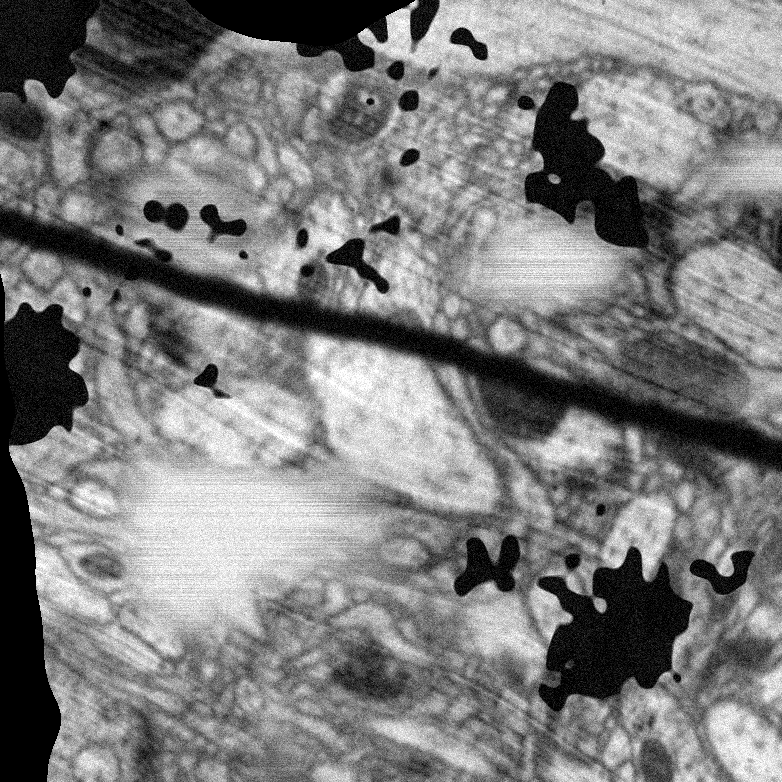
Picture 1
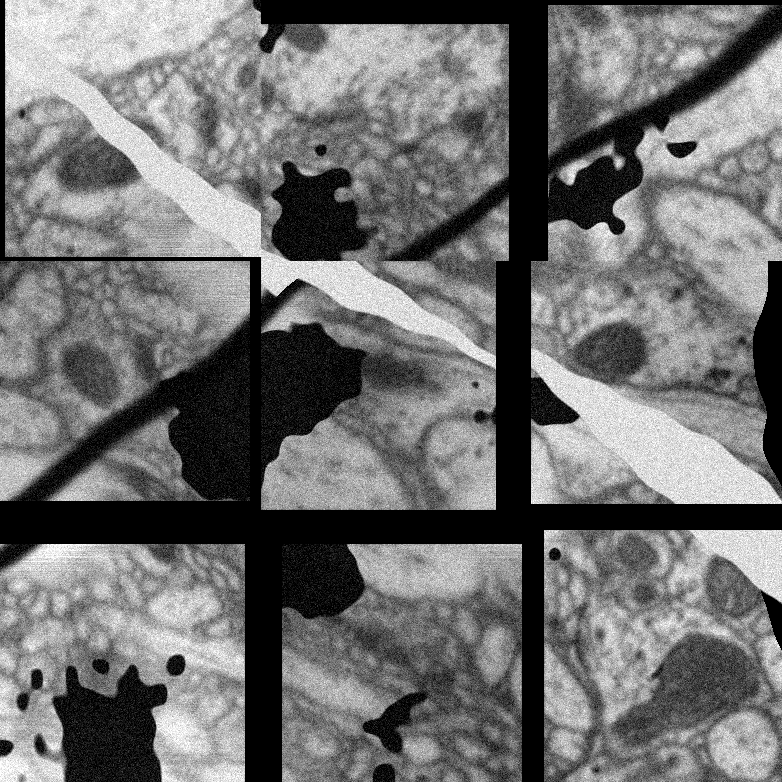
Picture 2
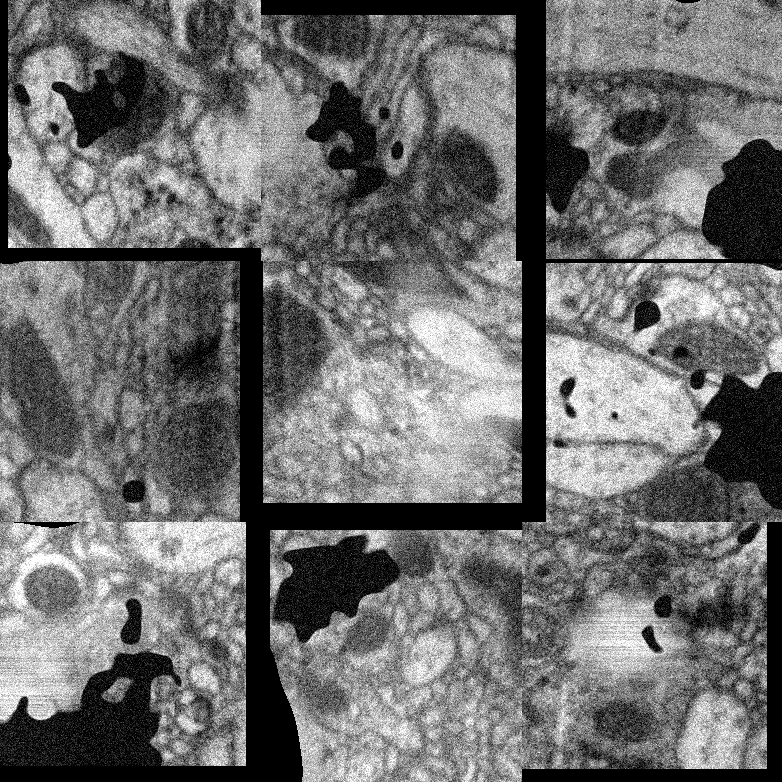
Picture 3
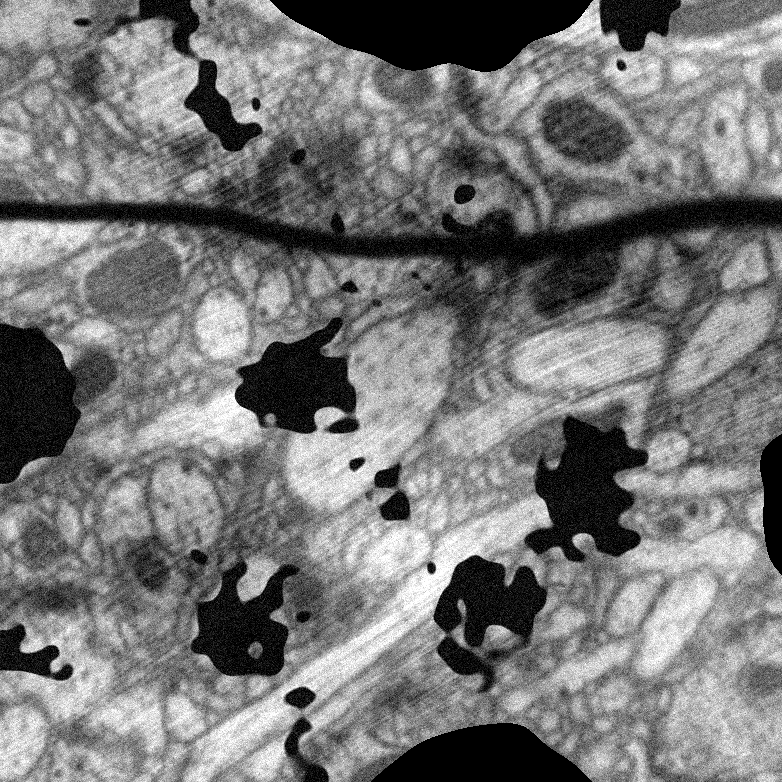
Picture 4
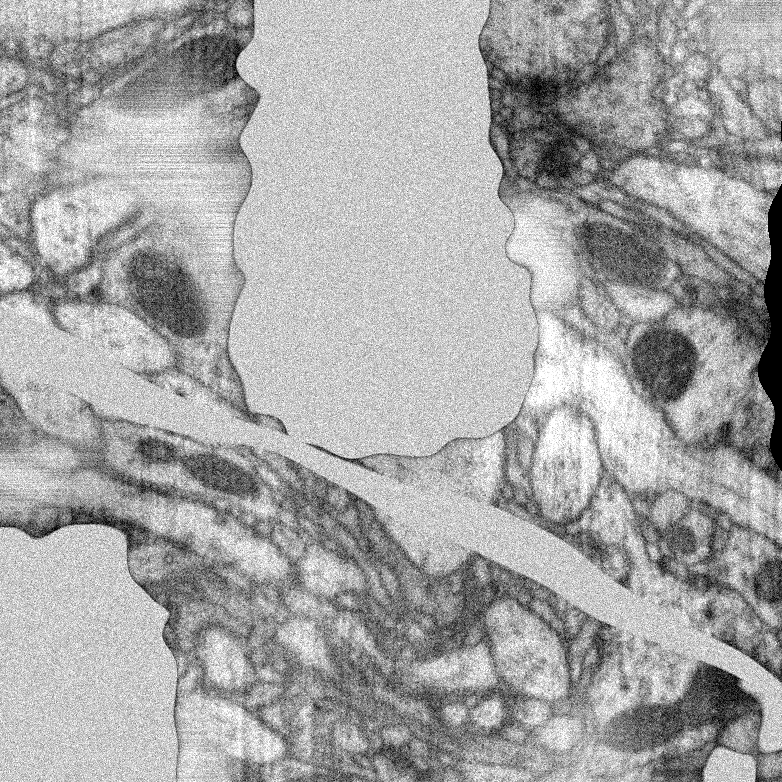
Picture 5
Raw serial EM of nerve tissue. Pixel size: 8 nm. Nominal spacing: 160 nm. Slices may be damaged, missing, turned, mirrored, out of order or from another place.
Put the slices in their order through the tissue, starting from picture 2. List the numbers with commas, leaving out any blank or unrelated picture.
2, 5, 4, 1, 3

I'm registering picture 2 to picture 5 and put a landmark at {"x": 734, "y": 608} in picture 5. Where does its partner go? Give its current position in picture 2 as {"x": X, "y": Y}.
{"x": 697, "y": 620}

